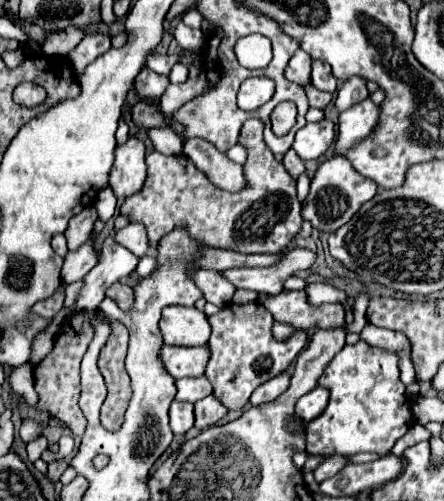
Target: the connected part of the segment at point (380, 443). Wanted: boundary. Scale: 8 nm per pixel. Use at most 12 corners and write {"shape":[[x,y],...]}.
{"shape":[[346,344],[318,386],[310,454],[374,452],[414,424],[400,358]]}

